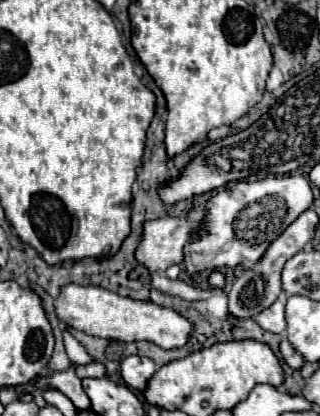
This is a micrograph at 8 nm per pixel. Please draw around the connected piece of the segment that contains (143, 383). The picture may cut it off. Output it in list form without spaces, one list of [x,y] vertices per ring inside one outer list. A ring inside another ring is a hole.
[[[130,356],[120,366],[120,374],[122,374],[124,382],[136,392],[146,390],[148,382],[152,380],[156,370],[158,370],[158,366],[150,358],[144,358],[144,356]]]

